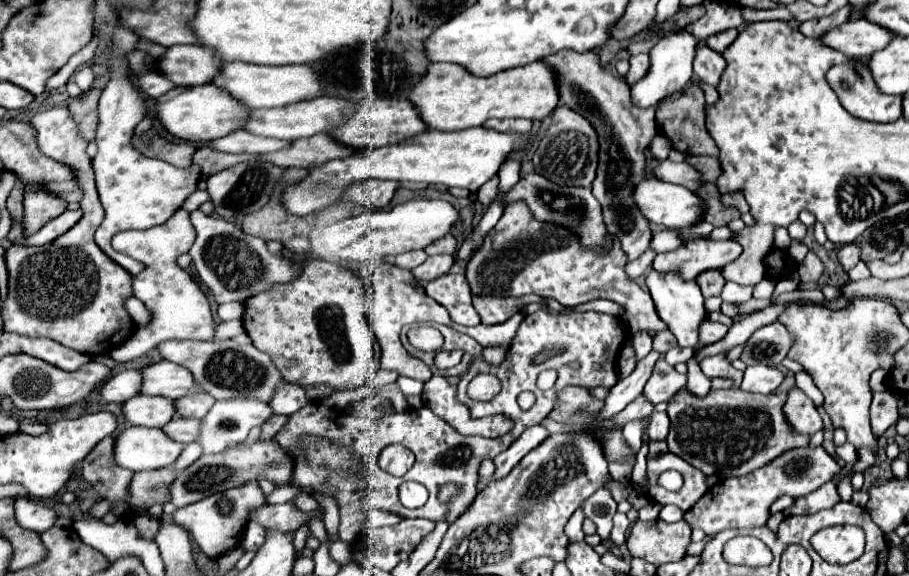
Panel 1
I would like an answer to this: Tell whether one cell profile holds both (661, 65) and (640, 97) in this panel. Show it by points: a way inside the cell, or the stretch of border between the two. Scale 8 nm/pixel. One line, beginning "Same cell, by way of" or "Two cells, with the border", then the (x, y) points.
Same cell, by way of (656, 82)

